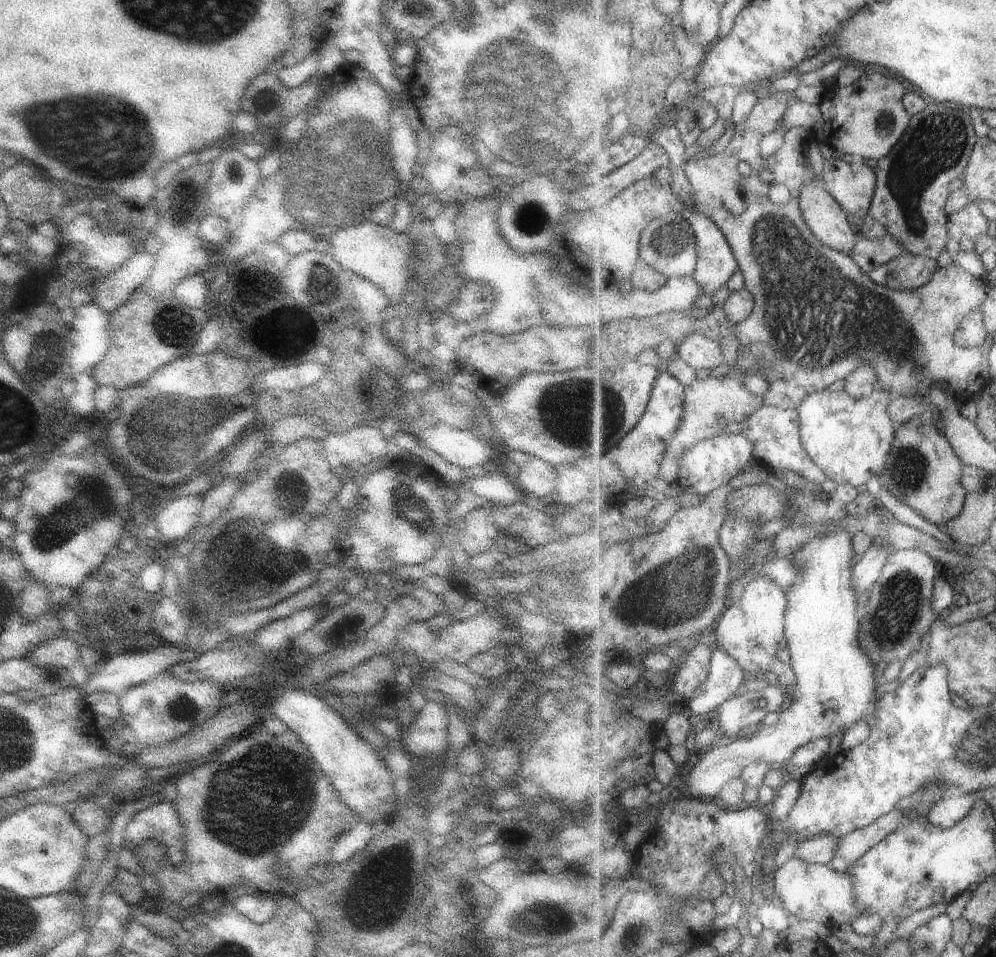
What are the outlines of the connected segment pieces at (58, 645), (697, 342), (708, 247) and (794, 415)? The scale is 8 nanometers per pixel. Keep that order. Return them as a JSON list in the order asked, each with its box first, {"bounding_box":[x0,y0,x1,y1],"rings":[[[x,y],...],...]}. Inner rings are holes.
[{"bounding_box":[26,636,80,669],"rings":[[[58,636],[37,646],[26,660],[32,662],[36,668],[59,666],[63,669],[70,669],[71,666],[79,664],[80,650],[78,647],[79,644],[70,638]]]},{"bounding_box":[678,333,729,371],"rings":[[[700,333],[691,334],[686,341],[679,345],[678,357],[696,371],[714,370],[724,362],[729,363],[724,354],[724,346],[720,344],[720,341]]]},{"bounding_box":[681,208,741,295],"rings":[[[688,208],[681,214],[692,223],[699,242],[700,260],[694,278],[706,295],[712,295],[727,286],[733,274],[741,270],[739,260],[728,237],[710,216],[697,212],[696,208]]]},{"bounding_box":[741,405,828,484],"rings":[[[770,405],[760,407],[758,412],[748,416],[741,423],[742,432],[756,442],[755,460],[759,464],[769,466],[775,470],[790,470],[802,476],[805,480],[818,484],[824,484],[828,476],[824,470],[812,460],[810,453],[802,440],[802,422],[798,410],[784,409]]]}]

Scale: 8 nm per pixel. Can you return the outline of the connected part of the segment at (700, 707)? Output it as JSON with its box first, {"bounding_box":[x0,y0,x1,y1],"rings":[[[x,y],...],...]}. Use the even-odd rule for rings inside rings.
{"bounding_box":[685,650,748,718],"rings":[[[716,650],[706,684],[685,705],[696,718],[710,717],[727,700],[744,690],[748,674],[728,652]]]}

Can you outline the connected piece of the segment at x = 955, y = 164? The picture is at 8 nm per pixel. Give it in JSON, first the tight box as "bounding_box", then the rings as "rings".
{"bounding_box":[869,104,979,260],"rings":[[[930,104],[926,110],[912,118],[908,134],[904,134],[903,141],[892,150],[892,154],[888,154],[876,165],[879,189],[876,190],[876,198],[869,216],[884,223],[889,234],[896,236],[908,248],[908,254],[937,260],[943,250],[949,251],[948,244],[951,241],[949,202],[954,193],[950,186],[954,180],[962,179],[967,172],[967,166],[979,141],[970,113],[969,108],[959,104]]]}

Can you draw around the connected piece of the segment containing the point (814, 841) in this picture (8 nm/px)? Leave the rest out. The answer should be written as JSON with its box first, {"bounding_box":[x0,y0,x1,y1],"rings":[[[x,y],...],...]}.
{"bounding_box":[794,834,842,864],"rings":[[[820,834],[814,838],[803,841],[794,854],[795,858],[802,858],[804,862],[829,864],[834,860],[842,837],[836,834]]]}

